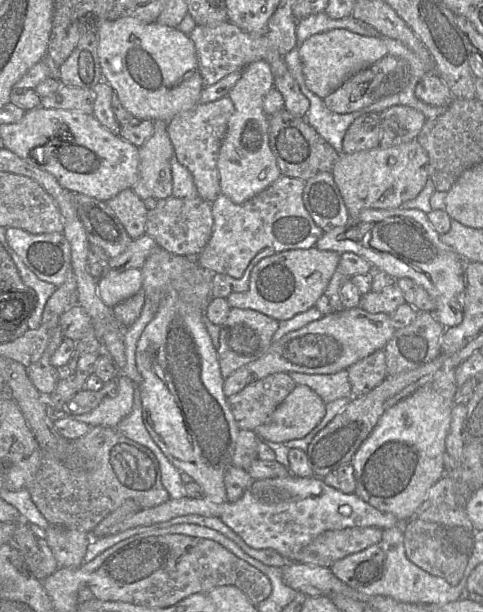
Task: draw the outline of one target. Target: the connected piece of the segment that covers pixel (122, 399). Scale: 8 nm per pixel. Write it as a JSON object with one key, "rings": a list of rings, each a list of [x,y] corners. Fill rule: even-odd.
{"rings":[[[126,375],[117,376],[118,394],[105,397],[91,412],[85,414],[65,414],[52,411],[54,418],[70,416],[75,420],[89,424],[91,427],[116,427],[132,410],[135,385]]]}

